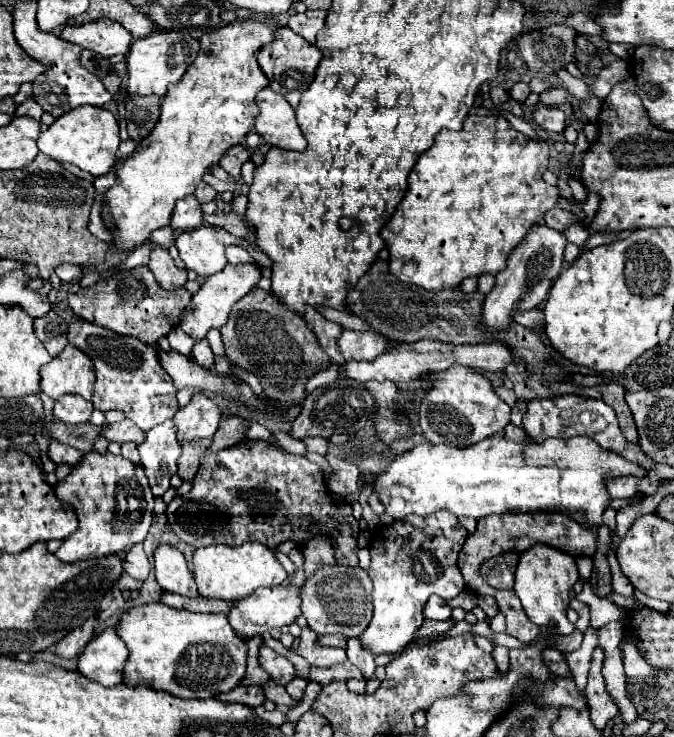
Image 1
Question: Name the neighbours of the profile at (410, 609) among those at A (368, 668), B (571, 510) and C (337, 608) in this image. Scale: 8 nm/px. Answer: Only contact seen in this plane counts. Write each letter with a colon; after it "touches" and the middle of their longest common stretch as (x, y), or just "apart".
A: touches (363, 648)
B: touches (427, 514)
C: touches (371, 601)

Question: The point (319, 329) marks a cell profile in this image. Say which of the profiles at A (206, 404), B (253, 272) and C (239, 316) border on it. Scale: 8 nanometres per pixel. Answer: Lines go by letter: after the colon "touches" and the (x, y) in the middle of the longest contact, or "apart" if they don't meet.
A: apart
B: apart
C: touches (317, 338)

